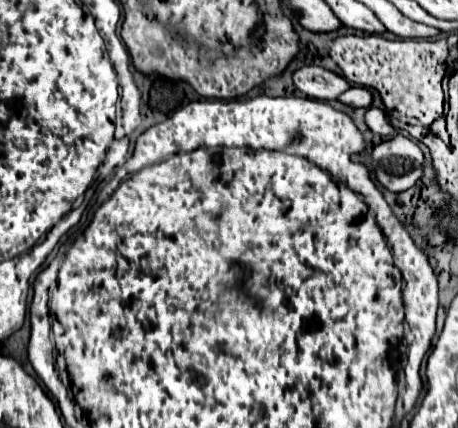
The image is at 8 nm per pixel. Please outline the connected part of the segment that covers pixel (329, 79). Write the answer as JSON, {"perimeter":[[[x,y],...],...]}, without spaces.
{"perimeter":[[[314,65],[296,69],[292,79],[294,79],[296,89],[302,91],[306,97],[322,99],[322,101],[332,101],[350,87],[350,83],[344,77],[324,67],[314,67]]]}

